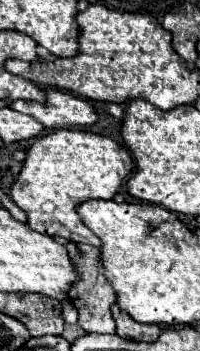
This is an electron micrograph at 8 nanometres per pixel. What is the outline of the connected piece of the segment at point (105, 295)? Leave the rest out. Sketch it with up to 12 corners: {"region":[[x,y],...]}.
{"region":[[68,243],[80,279],[68,299],[86,333],[114,333],[114,289],[100,249]]}

